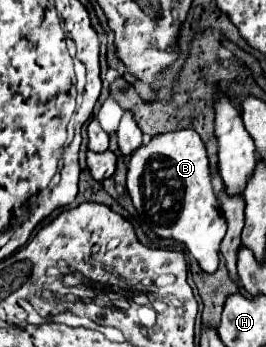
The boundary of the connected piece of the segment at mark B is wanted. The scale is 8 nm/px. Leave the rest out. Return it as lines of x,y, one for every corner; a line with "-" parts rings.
182,128
182,130
152,136
148,144
142,144
138,150
134,150
134,154
130,154
128,158
126,186
138,216
144,216
142,220
148,222
158,236
182,242
204,272
214,272
218,268
220,240
226,232
226,222
224,222
224,214
218,208
216,194
212,190
210,166
208,166
204,142
192,128

